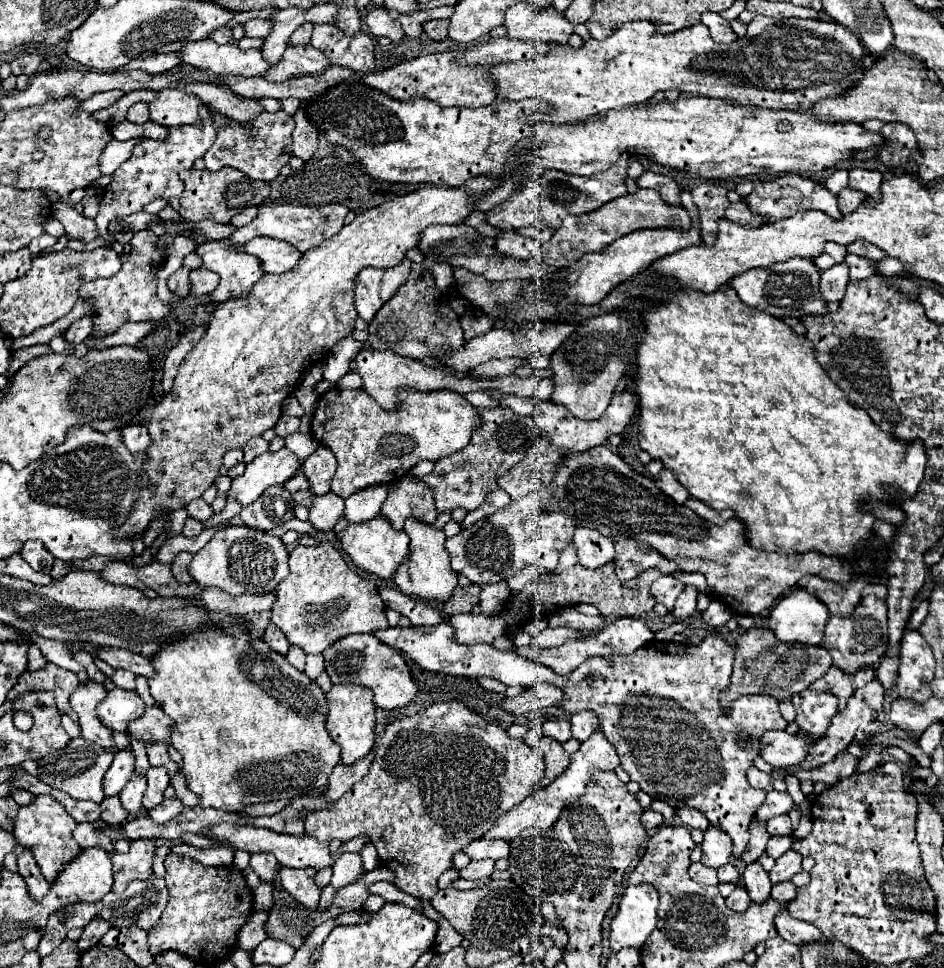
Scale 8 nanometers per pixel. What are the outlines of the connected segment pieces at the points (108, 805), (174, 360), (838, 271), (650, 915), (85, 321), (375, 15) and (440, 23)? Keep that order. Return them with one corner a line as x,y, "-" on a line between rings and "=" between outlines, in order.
110,796
110,798
104,798
104,802
100,804
102,806
102,820
106,824
122,824
126,818
128,818
128,812
124,812
122,804
120,804
120,798
118,796
=
198,326
194,330
190,330
166,356
166,362
164,362
164,380
162,380
162,386
164,386
164,392
168,392
174,384
174,378
176,378
176,372
182,364
182,360
186,358
186,354
196,346
196,342
200,342
200,338
204,336
206,332
206,326
=
836,264
834,268
822,272
820,292
828,302
838,302
838,300
844,298
848,282
850,282
848,266
846,264
=
652,884
628,886
610,924
610,950
618,952
624,946
640,948
656,928
656,910
658,892
=
84,316
84,318
72,322
70,328
64,332
62,338
64,338
70,346
78,346
78,344
82,344
82,342
90,336
90,332
92,332
92,324
94,324
92,316
=
384,6
380,8
372,8
366,16
366,24
368,24
368,32
374,36
374,38
380,38
380,36
388,36
392,42
398,42
402,38
402,30
400,30
400,24
396,24
396,20
392,20
386,12
=
428,20
424,24
424,32
432,40
446,40
448,38
448,20

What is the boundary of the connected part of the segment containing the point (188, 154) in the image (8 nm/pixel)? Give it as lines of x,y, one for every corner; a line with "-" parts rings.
208,110
200,112
202,116
202,128
200,126
178,126
170,128
170,136
166,142
160,140
148,140
144,138
142,144
138,144
132,152
132,158
124,162
116,172
114,180
104,188
104,198
100,204
100,212
96,216
96,226
102,238
112,240
108,232
108,222
114,218
124,218
128,214
140,212
146,204
158,198
174,198
184,192
184,184
178,178
180,170
188,170
194,166
196,158
202,158
204,152
212,146
216,140
216,130
214,130
214,120

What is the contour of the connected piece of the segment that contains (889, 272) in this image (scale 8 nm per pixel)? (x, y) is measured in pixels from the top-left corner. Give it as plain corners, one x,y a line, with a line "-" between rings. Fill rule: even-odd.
886,256
878,264
880,264
880,272
884,272
884,276
906,276
904,266
898,260
894,260
894,258
888,258

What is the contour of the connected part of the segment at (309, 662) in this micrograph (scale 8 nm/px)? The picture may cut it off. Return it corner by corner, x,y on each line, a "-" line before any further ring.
308,656
308,658
306,658
304,674
306,674
310,680
316,680
322,672
324,672
324,658
322,658
322,656

